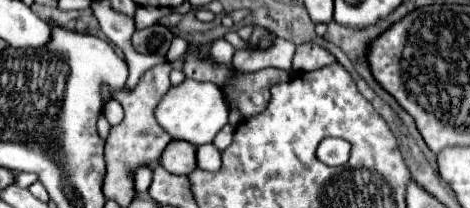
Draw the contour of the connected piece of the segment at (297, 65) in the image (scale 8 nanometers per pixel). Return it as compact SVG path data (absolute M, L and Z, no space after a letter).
M307 42L307 44L297 46L295 58L293 58L293 70L295 72L311 72L317 68L335 64L335 62L337 62L337 58L327 48Z

